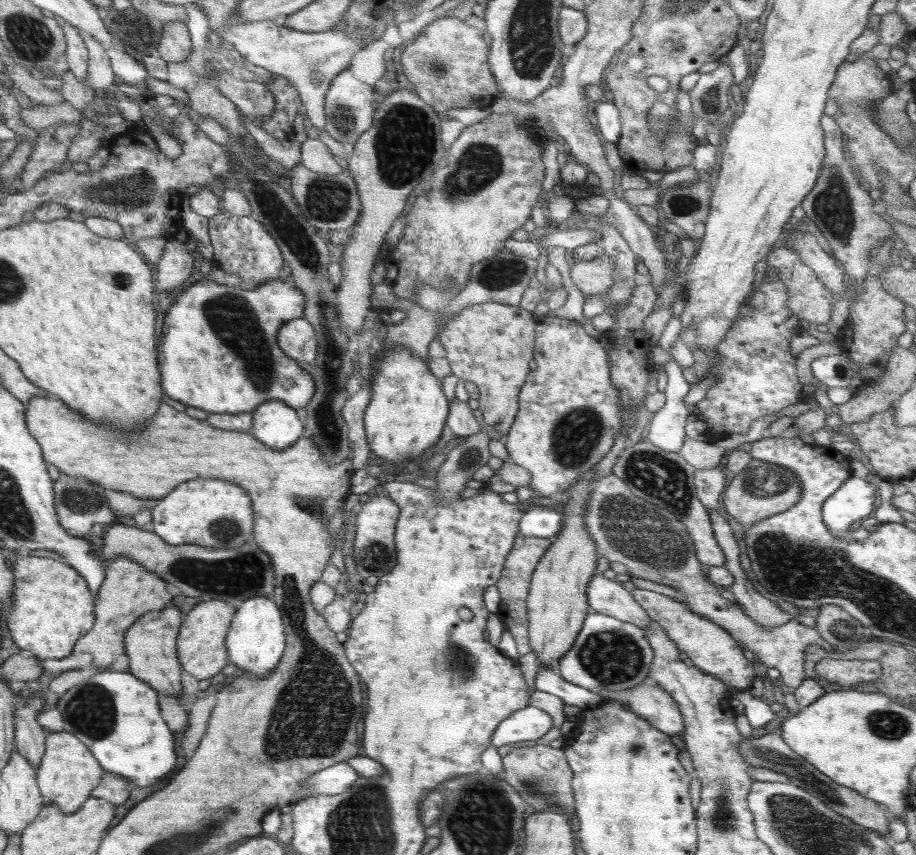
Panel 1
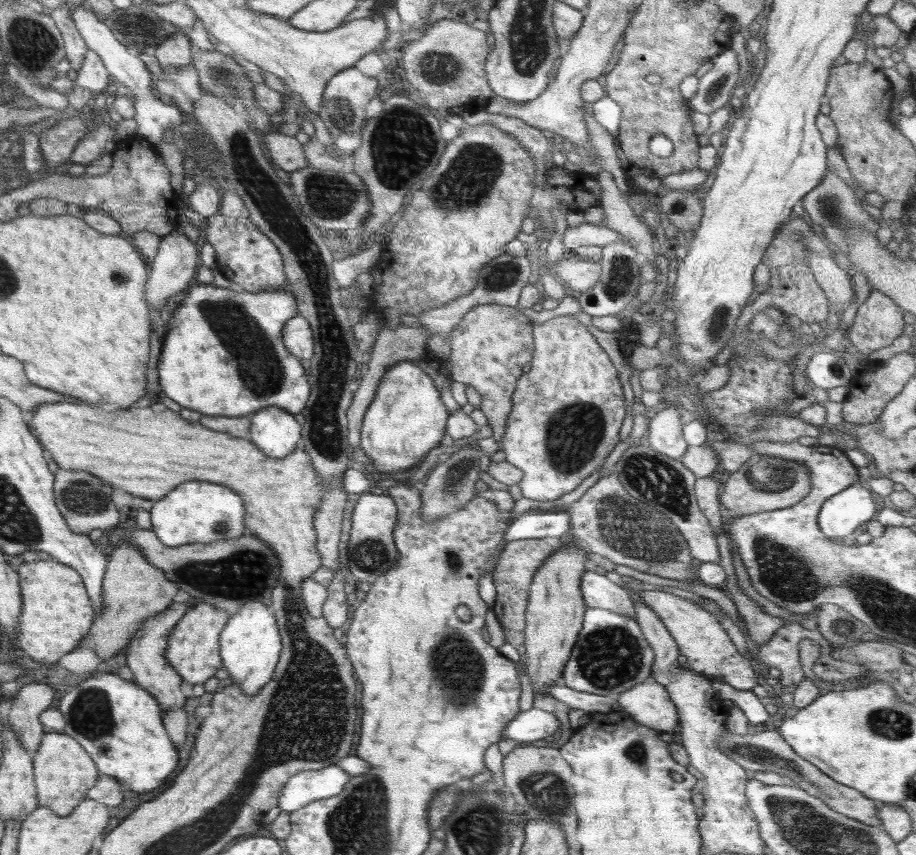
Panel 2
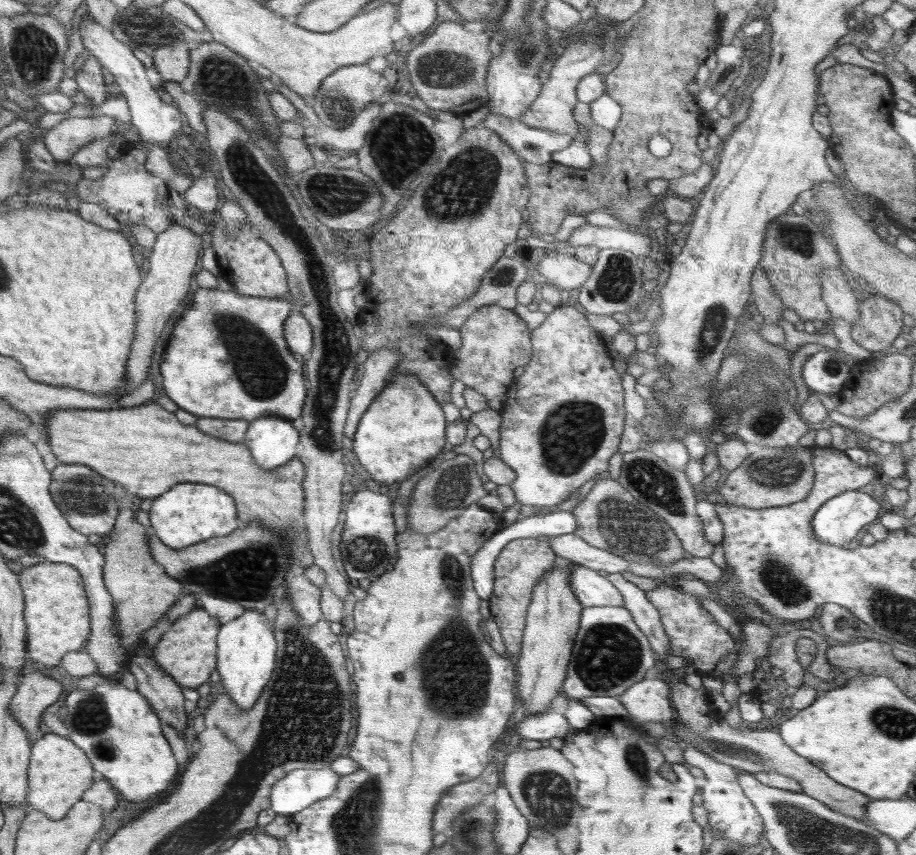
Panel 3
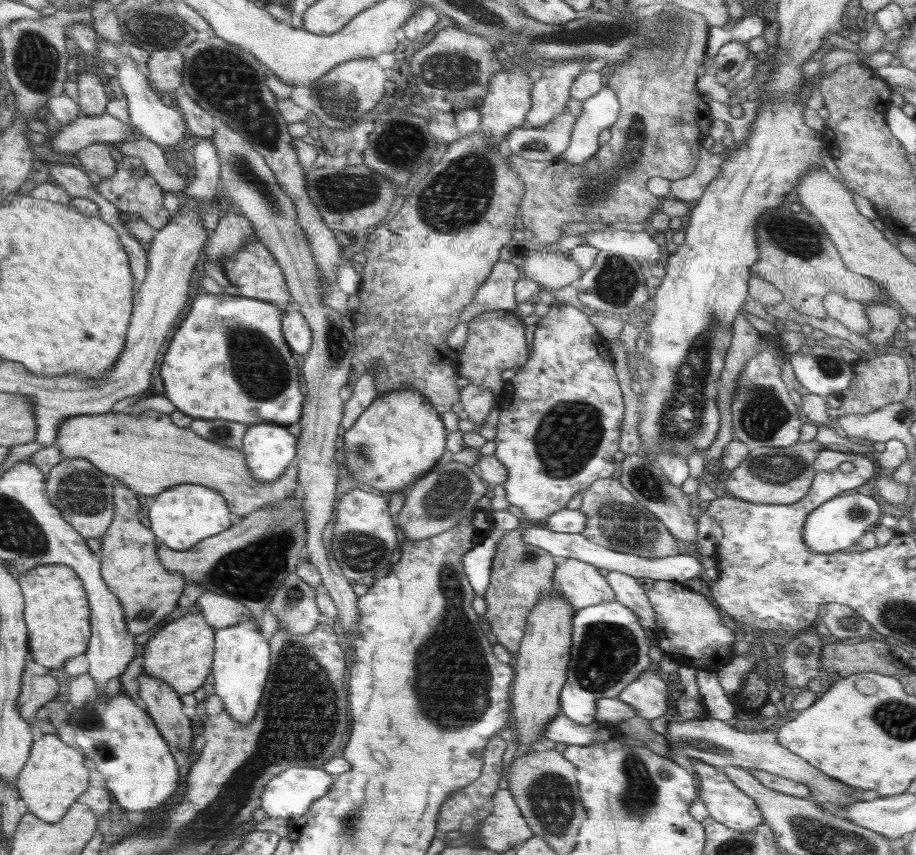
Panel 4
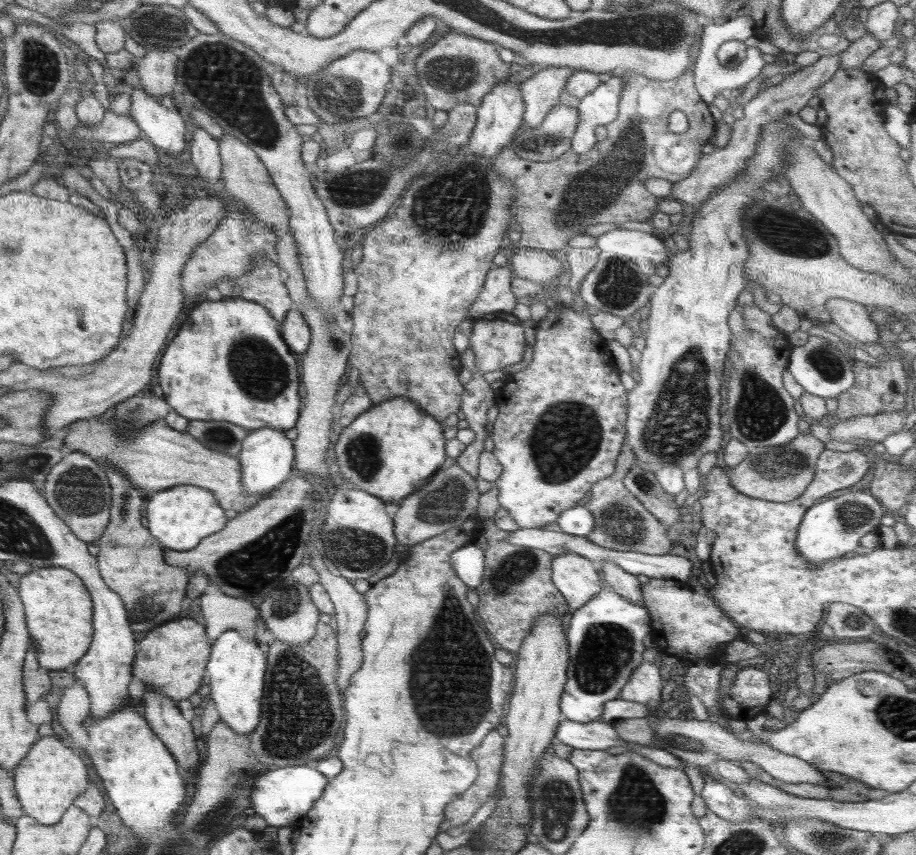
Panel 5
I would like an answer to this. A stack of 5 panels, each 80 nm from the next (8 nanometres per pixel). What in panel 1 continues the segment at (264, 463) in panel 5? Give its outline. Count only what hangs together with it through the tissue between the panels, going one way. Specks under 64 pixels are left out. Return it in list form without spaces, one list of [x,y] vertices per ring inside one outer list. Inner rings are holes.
[[[268,401],[252,411],[251,434],[262,445],[282,450],[303,437],[303,422],[284,402]]]

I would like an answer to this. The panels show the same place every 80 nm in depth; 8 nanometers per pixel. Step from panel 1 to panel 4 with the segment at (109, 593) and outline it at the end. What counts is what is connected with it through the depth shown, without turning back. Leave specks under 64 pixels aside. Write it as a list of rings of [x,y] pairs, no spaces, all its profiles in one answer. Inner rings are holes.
[[[119,480],[116,481],[115,489],[116,513],[100,545],[100,553],[103,554],[103,577],[112,594],[118,595],[122,603],[128,632],[144,638],[150,633],[152,626],[156,626],[176,608],[176,602],[179,602],[178,598],[183,596],[188,584],[181,572],[168,570],[159,561],[156,549],[161,542],[150,528],[140,524],[136,516],[140,502],[134,491],[128,490]]]

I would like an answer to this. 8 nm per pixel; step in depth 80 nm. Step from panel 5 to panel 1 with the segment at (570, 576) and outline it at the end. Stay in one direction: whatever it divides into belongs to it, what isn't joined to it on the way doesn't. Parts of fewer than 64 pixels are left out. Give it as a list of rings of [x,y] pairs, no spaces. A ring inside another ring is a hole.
[[[595,573],[588,583],[586,596],[590,611],[601,612],[622,622],[631,622],[644,630],[651,623],[648,613],[620,582]]]

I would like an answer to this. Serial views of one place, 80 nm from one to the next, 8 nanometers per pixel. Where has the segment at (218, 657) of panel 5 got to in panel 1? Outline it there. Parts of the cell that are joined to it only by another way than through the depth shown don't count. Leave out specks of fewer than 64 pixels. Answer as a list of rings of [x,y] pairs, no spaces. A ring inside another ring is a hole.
[[[269,596],[248,598],[235,610],[234,620],[228,629],[226,645],[229,664],[238,665],[239,674],[252,678],[266,678],[280,662],[286,644],[286,635],[280,609]]]

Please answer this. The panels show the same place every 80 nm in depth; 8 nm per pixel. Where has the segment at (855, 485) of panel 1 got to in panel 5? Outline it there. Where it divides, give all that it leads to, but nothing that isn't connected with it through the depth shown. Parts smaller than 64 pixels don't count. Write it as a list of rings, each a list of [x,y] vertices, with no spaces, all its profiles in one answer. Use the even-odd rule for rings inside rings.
[[[868,491],[848,492],[824,500],[809,508],[796,534],[796,549],[809,565],[819,569],[831,558],[846,556],[860,546],[860,540],[879,529],[880,519],[887,513],[881,502]]]

